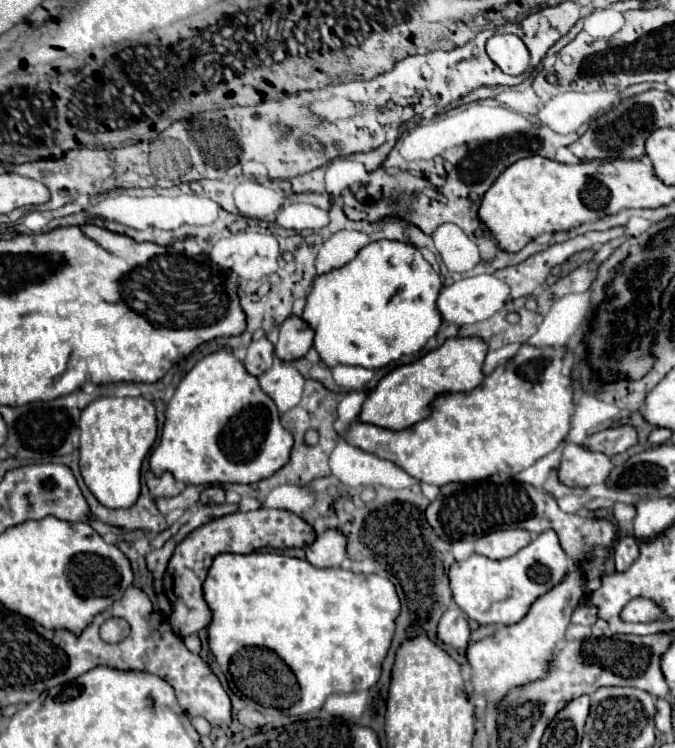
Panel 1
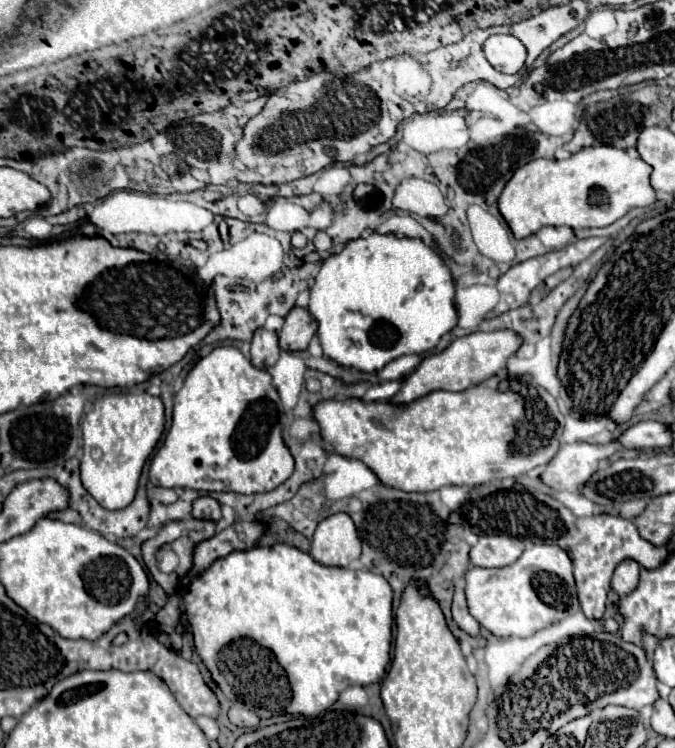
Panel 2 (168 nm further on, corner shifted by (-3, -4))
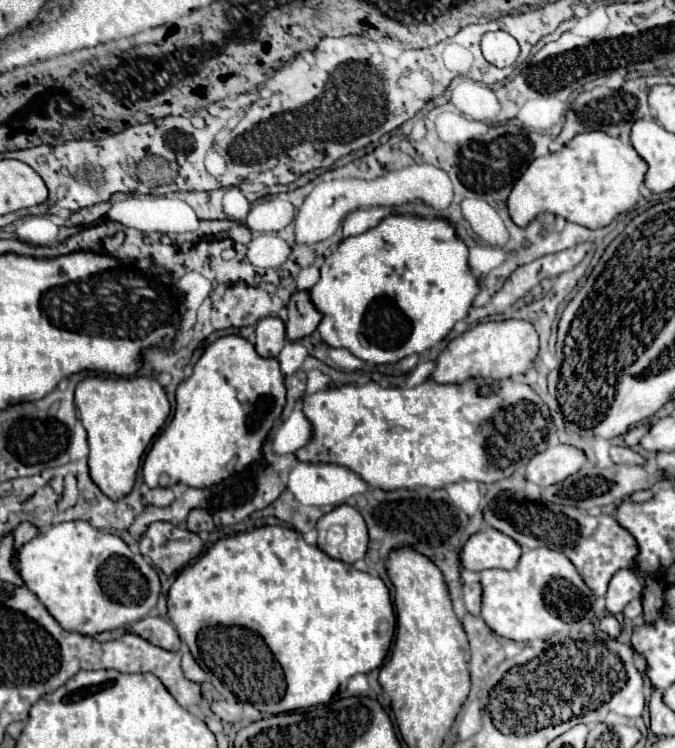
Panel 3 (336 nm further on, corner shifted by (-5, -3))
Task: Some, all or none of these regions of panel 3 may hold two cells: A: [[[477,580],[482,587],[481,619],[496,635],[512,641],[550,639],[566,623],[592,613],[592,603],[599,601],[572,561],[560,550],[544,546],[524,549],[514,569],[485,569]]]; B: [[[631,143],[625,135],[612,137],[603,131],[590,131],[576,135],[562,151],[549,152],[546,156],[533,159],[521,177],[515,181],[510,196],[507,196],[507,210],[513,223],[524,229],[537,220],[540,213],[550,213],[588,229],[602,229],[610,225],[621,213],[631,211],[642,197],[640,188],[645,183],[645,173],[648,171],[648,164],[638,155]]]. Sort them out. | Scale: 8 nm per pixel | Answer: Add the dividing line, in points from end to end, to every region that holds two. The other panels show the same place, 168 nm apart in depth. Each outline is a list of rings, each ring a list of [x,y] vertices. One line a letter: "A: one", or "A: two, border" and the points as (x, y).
A: one
B: one

